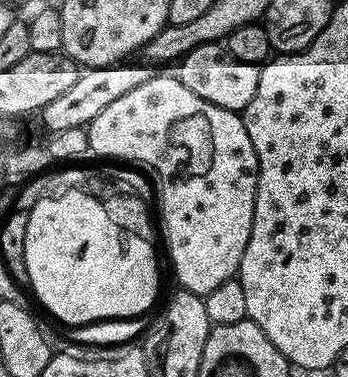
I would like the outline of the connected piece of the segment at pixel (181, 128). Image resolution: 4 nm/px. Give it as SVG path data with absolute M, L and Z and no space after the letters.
M155 76L103 108L87 129L89 149L94 155L114 158L117 164L128 164L149 179L159 211L159 226L165 229L169 262L180 289L204 296L240 271L255 216L257 157L251 136L247 136L244 117L238 111L219 108L203 100L203 96L195 96L195 92L183 88L175 76Z

